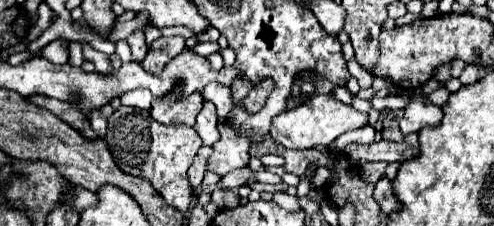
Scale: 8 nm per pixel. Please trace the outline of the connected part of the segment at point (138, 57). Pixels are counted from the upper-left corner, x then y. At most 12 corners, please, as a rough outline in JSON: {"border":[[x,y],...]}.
{"border":[[138,32],[126,38],[132,50],[132,62],[142,62],[146,56],[144,34]]}

